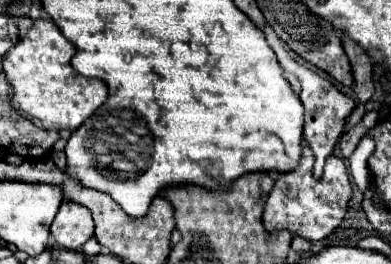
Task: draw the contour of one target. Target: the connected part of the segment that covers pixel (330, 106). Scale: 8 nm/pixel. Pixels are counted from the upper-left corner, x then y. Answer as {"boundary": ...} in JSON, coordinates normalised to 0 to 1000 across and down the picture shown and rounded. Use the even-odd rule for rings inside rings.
{"boundary":[[[680,87],[670,114],[678,129],[680,152],[691,178],[701,186],[706,216],[721,246],[726,269],[747,269],[767,314],[772,314],[772,352],[767,352],[767,375],[777,390],[777,519],[788,534],[788,549],[798,557],[803,572],[803,595],[808,595],[808,617],[803,617],[803,663],[818,670],[824,663],[824,640],[829,640],[829,610],[834,595],[849,580],[864,519],[875,511],[875,489],[880,489],[880,458],[885,443],[895,436],[895,420],[910,405],[905,375],[895,375],[890,360],[880,360],[875,345],[864,345],[839,299],[818,292],[813,277],[803,277],[798,261],[757,239],[752,223],[742,220],[739,182],[734,170],[706,133],[698,110]]]}

